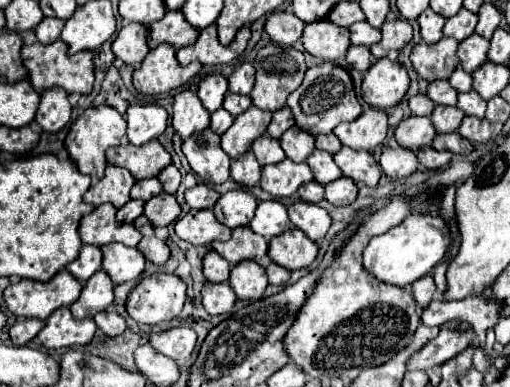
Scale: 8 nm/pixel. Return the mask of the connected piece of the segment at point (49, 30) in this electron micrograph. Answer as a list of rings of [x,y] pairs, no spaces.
[[[45,17],[45,19],[35,27],[37,39],[39,39],[43,45],[49,45],[49,43],[57,41],[59,35],[61,35],[63,25],[65,25],[65,21],[61,21],[61,19],[57,19],[57,17],[53,17],[53,19]]]

